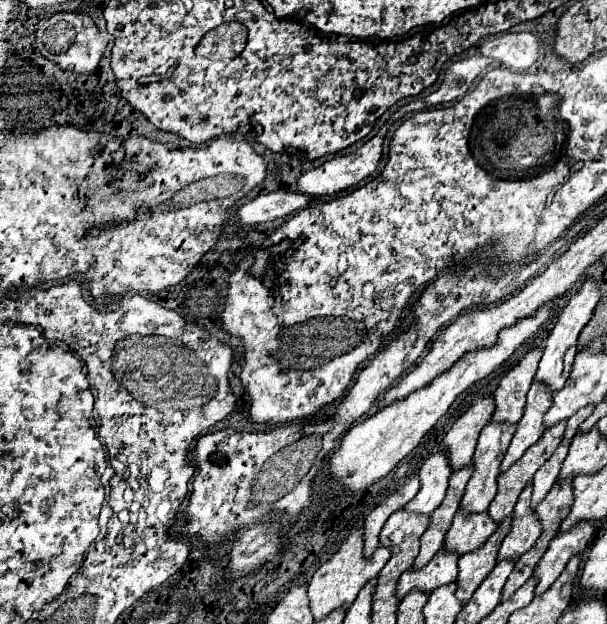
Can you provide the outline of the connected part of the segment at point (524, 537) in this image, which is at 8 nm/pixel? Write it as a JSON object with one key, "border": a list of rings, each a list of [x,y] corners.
{"border":[[[532,484],[526,486],[518,498],[518,504],[514,508],[514,522],[510,534],[502,540],[498,560],[506,558],[520,558],[524,552],[530,550],[530,546],[538,540],[542,534],[542,524],[536,512],[530,508],[530,496],[532,496]]]}

